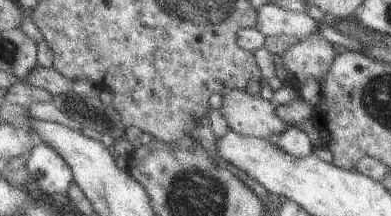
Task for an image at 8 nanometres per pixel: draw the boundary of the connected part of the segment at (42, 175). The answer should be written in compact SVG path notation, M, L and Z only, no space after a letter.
M35 142L25 168L40 191L56 197L66 197L73 183L71 167L44 143Z

